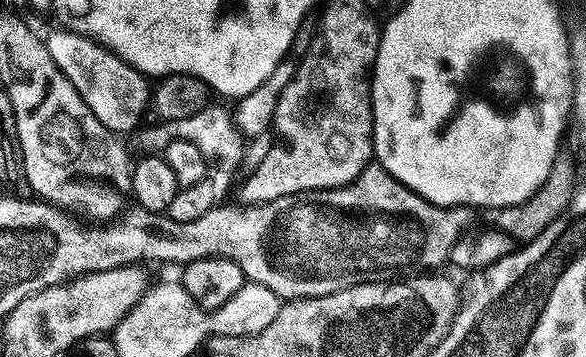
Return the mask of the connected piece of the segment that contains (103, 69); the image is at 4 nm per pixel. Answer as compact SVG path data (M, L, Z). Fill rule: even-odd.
M70 27L52 30L44 37L44 44L48 55L52 55L52 63L56 63L56 67L60 67L72 87L76 87L80 99L88 103L92 115L96 115L96 119L100 119L100 123L104 123L104 127L108 127L113 133L129 134L130 123L124 113L132 111L138 117L143 114L152 95L147 78L111 53L105 44L95 41L93 37L86 37L83 33L76 33ZM140 95L147 101L140 101Z

